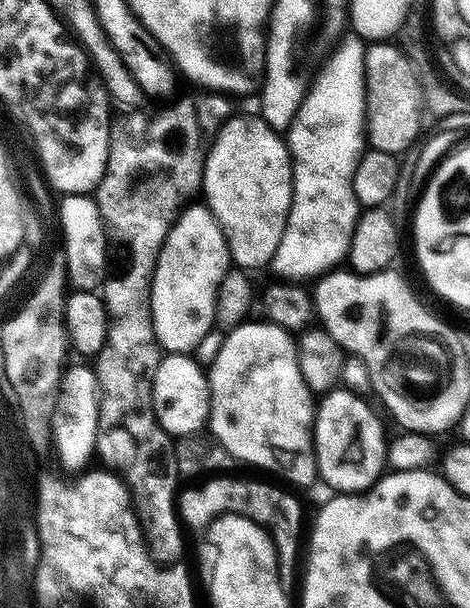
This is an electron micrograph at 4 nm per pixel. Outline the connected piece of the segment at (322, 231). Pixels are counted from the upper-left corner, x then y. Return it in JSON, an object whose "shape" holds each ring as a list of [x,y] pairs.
{"shape":[[[357,35],[349,36],[343,36],[337,42],[339,45],[335,44],[321,62],[316,76],[306,90],[300,111],[294,116],[294,122],[288,130],[290,159],[294,163],[294,194],[288,223],[284,227],[284,239],[280,239],[280,247],[276,247],[272,270],[274,269],[278,279],[285,279],[290,283],[306,283],[309,277],[317,279],[337,270],[341,266],[338,264],[347,260],[350,240],[358,222],[360,206],[356,191],[352,191],[352,175],[356,175],[356,163],[364,152],[367,46],[363,38]]]}

